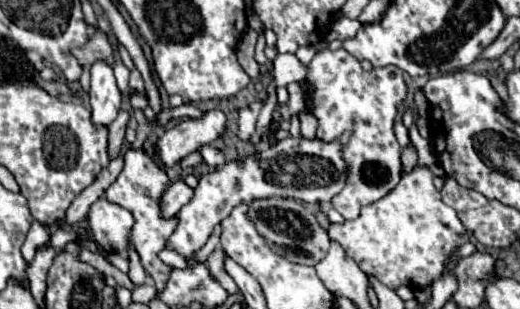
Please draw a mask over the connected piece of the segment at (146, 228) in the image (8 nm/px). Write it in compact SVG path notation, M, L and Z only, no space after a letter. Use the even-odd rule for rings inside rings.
M128 149L128 153L124 155L124 169L122 169L120 177L106 189L108 201L118 203L118 205L126 207L128 211L132 211L136 223L130 231L130 239L132 239L132 245L136 247L136 251L140 253L142 265L144 265L146 273L152 277L158 291L160 291L160 287L164 287L164 283L168 283L168 271L170 271L170 267L158 259L158 253L164 249L168 235L172 235L172 231L176 229L176 219L162 219L160 207L158 207L160 197L166 187L168 187L166 171L156 163L156 159L152 159L152 153L148 153L144 149L138 149L138 151Z

